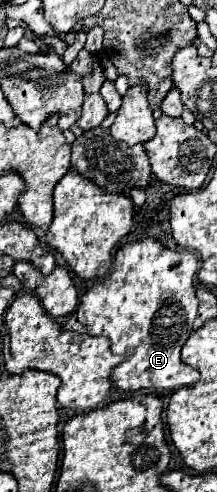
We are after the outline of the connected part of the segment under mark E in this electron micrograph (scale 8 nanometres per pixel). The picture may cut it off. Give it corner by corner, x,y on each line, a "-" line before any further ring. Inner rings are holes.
132,240
118,248
118,252
114,254
114,270
104,280
98,280
82,296
76,312
68,316
62,328
80,334
110,338
114,354
124,354
128,348
134,348
134,354
112,370
112,382
120,390
140,390
140,388
178,390
180,386
192,386
200,376
198,370
190,368
180,360
180,348
192,334
192,322
196,318
196,308
198,308
198,298
194,294
196,270
198,270
198,260
190,250
182,250
182,248
174,250
158,240

